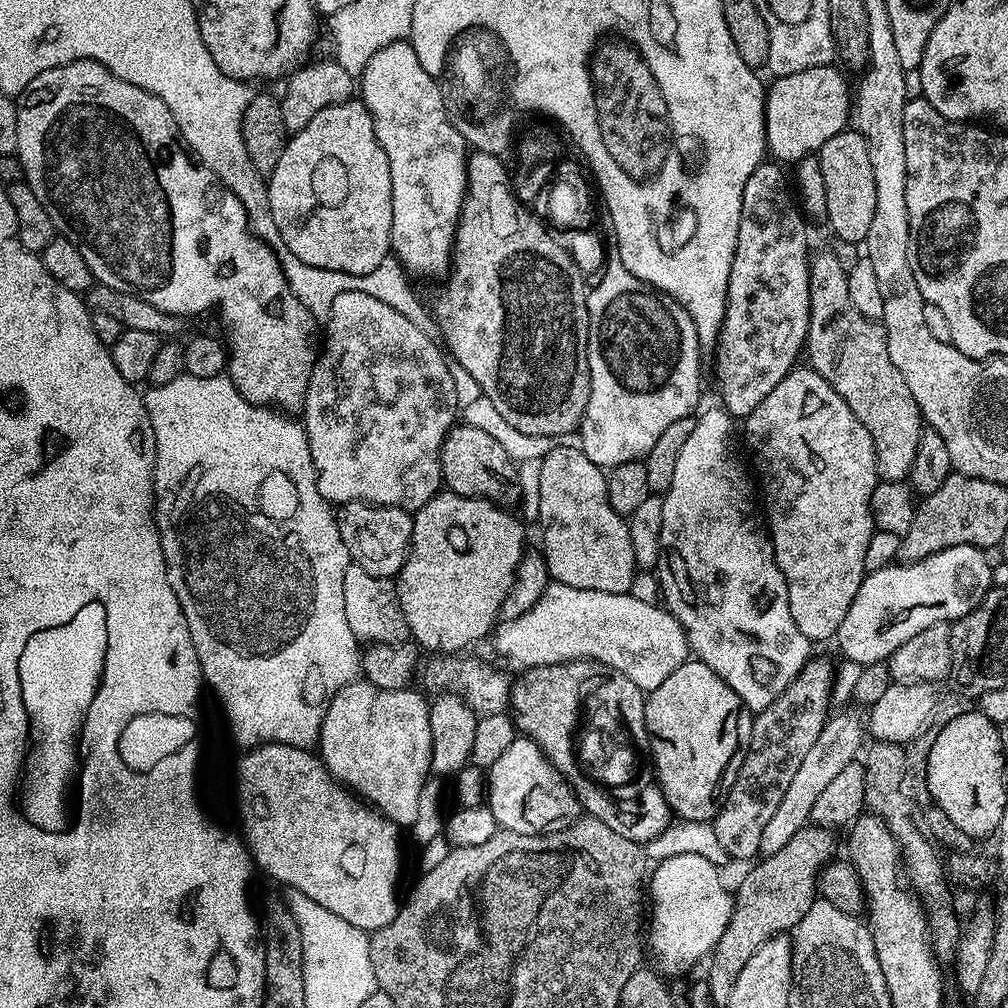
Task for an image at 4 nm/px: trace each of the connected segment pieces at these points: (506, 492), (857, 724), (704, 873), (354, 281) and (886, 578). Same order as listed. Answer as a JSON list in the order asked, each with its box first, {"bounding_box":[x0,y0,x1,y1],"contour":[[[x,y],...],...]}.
[{"bounding_box":[440,422,521,506],"contour":[[[460,422],[449,432],[440,451],[442,484],[455,496],[474,496],[501,506],[512,506],[521,499],[517,461],[490,434]]]},{"bounding_box":[759,712,866,856],"contour":[[[852,712],[829,715],[822,734],[818,734],[818,742],[814,742],[814,746],[810,746],[806,753],[806,758],[802,758],[802,766],[795,771],[778,808],[761,830],[759,851],[764,856],[774,854],[774,850],[782,850],[782,846],[786,846],[786,842],[790,842],[790,838],[794,838],[794,834],[798,834],[798,830],[805,828],[811,821],[814,802],[822,794],[823,787],[838,774],[838,770],[842,770],[842,766],[857,759],[856,751],[859,750],[864,736],[866,740],[866,728],[861,717],[859,720]]]},{"bounding_box":[646,854,734,973],"contour":[[[678,854],[677,857],[666,858],[655,865],[656,869],[650,872],[650,888],[652,884],[652,929],[647,929],[646,944],[656,955],[656,960],[661,973],[684,972],[687,968],[692,968],[700,959],[712,951],[712,947],[722,938],[726,926],[732,920],[732,910],[734,907],[734,896],[731,891],[724,889],[724,884],[720,881],[721,869],[717,865],[707,861],[706,858],[699,857],[698,854]]]},{"bounding_box":[279,250,434,330],"contour":[[[287,250],[281,251],[279,258],[280,269],[284,271],[284,277],[290,286],[290,290],[304,303],[306,310],[310,310],[310,314],[318,322],[327,321],[330,314],[330,306],[334,306],[334,298],[338,298],[338,294],[361,292],[362,294],[370,294],[374,298],[378,298],[378,302],[386,302],[386,306],[394,306],[394,310],[398,310],[398,314],[402,314],[402,318],[414,322],[414,326],[425,330],[433,327],[434,320],[430,315],[429,307],[427,310],[423,302],[420,301],[419,294],[412,289],[411,282],[413,283],[413,281],[406,275],[404,267],[400,265],[395,255],[390,254],[373,272],[362,274],[361,276],[358,274],[346,274],[338,270],[315,268],[306,262],[302,262],[293,252]]]},{"bounding_box":[834,546,994,666],"contour":[[[954,546],[936,552],[917,564],[896,562],[877,572],[867,573],[850,610],[846,610],[846,618],[842,618],[842,626],[838,626],[834,637],[835,643],[840,643],[841,657],[845,661],[863,666],[887,661],[888,657],[894,654],[894,650],[898,650],[902,642],[910,642],[914,634],[922,634],[922,630],[935,624],[961,620],[966,614],[980,607],[984,595],[994,587],[992,564],[984,556],[987,556],[985,549]]]}]

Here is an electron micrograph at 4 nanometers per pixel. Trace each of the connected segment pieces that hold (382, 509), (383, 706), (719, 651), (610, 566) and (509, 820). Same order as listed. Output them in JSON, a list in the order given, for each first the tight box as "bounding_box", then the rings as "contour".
[{"bounding_box":[335,500,412,578],"contour":[[[351,500],[335,509],[338,534],[348,551],[349,561],[375,576],[392,578],[412,547],[412,516],[401,508],[365,504],[363,500]]]},{"bounding_box":[318,682,432,826],"contour":[[[367,682],[346,685],[328,703],[318,741],[318,755],[328,771],[362,794],[365,801],[380,800],[380,804],[388,808],[385,816],[390,812],[392,814],[388,817],[389,820],[396,816],[392,823],[397,826],[401,820],[408,820],[413,824],[415,820],[412,816],[418,817],[422,805],[420,795],[423,794],[424,783],[432,772],[432,713],[430,705],[412,691],[403,688],[386,690]]]},{"bounding_box":[660,407,810,714],"contour":[[[715,407],[710,409],[709,412],[701,411],[696,416],[694,434],[690,434],[689,440],[684,443],[682,451],[678,453],[678,467],[674,470],[674,482],[670,482],[670,490],[663,493],[662,496],[664,505],[662,506],[660,546],[662,549],[663,567],[668,567],[668,573],[662,576],[662,596],[664,600],[665,598],[668,599],[666,601],[667,607],[684,627],[684,633],[688,635],[689,649],[706,666],[714,669],[732,687],[734,694],[738,694],[741,705],[747,711],[749,708],[749,713],[755,714],[761,712],[766,706],[770,706],[770,702],[774,702],[778,698],[778,694],[782,694],[782,690],[786,690],[786,686],[790,681],[799,674],[804,663],[810,659],[810,651],[808,652],[810,641],[798,630],[798,626],[794,626],[794,618],[790,618],[790,602],[788,601],[788,591],[786,590],[786,578],[776,564],[776,556],[772,552],[770,533],[765,521],[762,519],[761,513],[758,511],[757,497],[756,500],[752,497],[752,488],[754,492],[753,477],[750,475],[746,464],[746,469],[744,469],[743,462],[736,457],[736,452],[732,449],[733,417],[729,416],[723,407]]]},{"bounding_box":[538,446,637,594],"contour":[[[554,446],[546,453],[538,474],[538,508],[540,528],[544,531],[542,555],[548,564],[549,577],[557,584],[574,586],[578,590],[598,590],[606,594],[629,593],[632,579],[637,574],[634,546],[630,546],[630,534],[625,517],[612,509],[606,494],[605,473],[579,447]]]},{"bounding_box":[486,734,578,834],"contour":[[[520,734],[514,742],[510,742],[502,758],[498,758],[498,762],[494,762],[494,766],[487,769],[486,807],[492,811],[497,825],[503,831],[534,834],[535,832],[547,832],[553,826],[567,821],[573,815],[571,812],[577,811],[578,805],[575,796],[572,795],[572,787],[564,780],[563,771],[548,760],[536,741]]]}]

